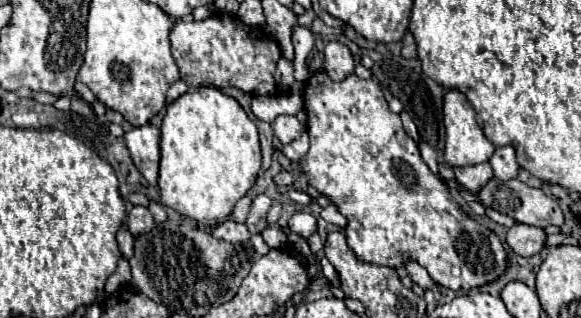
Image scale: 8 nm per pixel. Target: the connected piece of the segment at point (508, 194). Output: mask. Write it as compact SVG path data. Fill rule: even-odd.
M513 178L507 182L501 180L489 180L489 184L479 192L479 198L483 200L485 206L491 206L495 210L499 210L501 214L511 216L515 222L521 224L529 224L529 226L539 226L539 228L547 228L547 226L561 226L563 224L563 212L559 208L559 202L553 200L551 196L547 196L543 190L539 188L529 188L527 184L523 184L521 180Z

